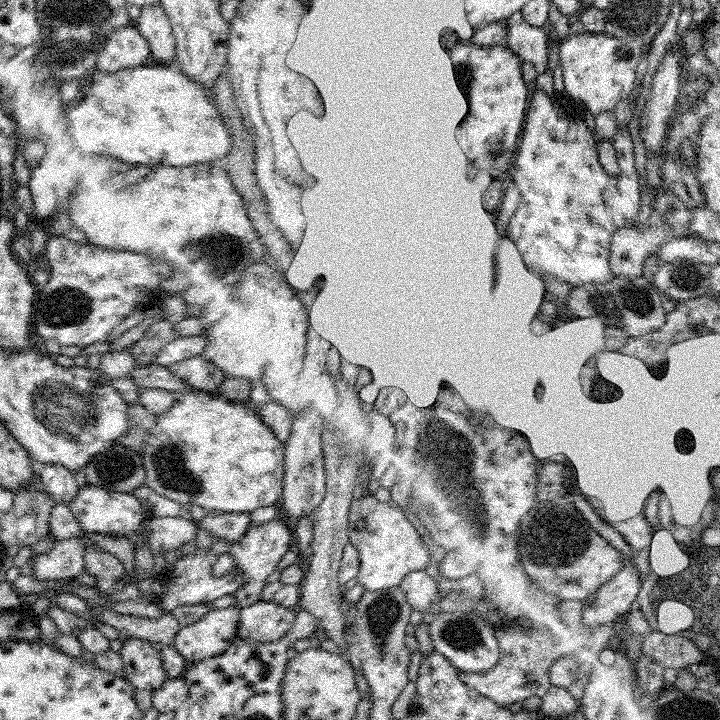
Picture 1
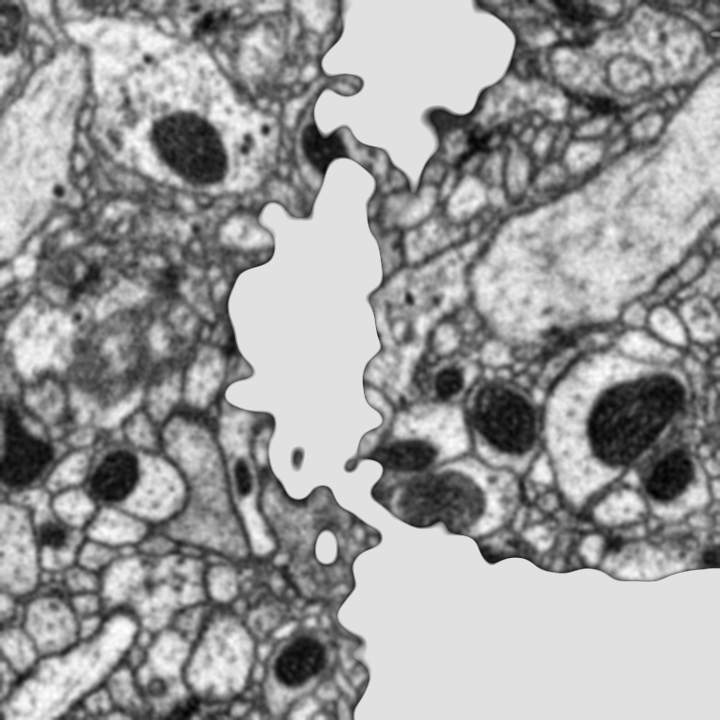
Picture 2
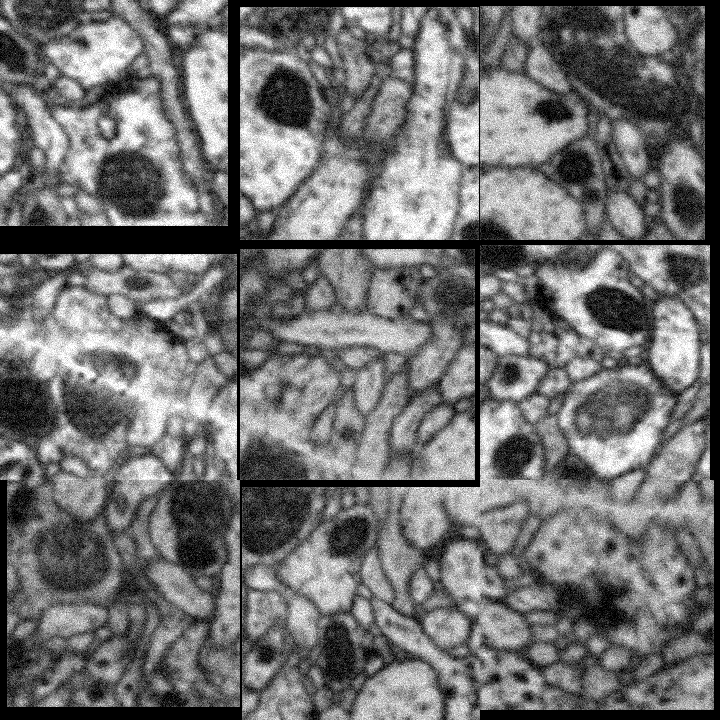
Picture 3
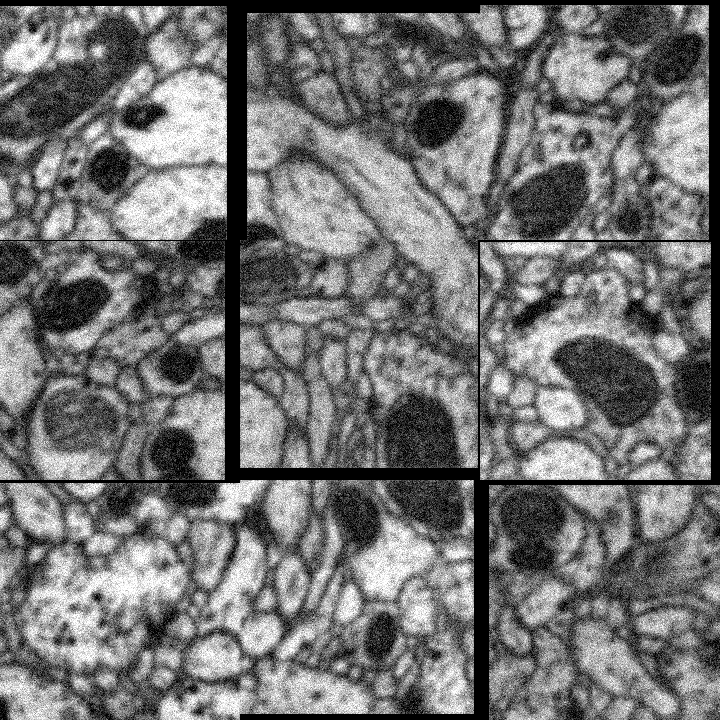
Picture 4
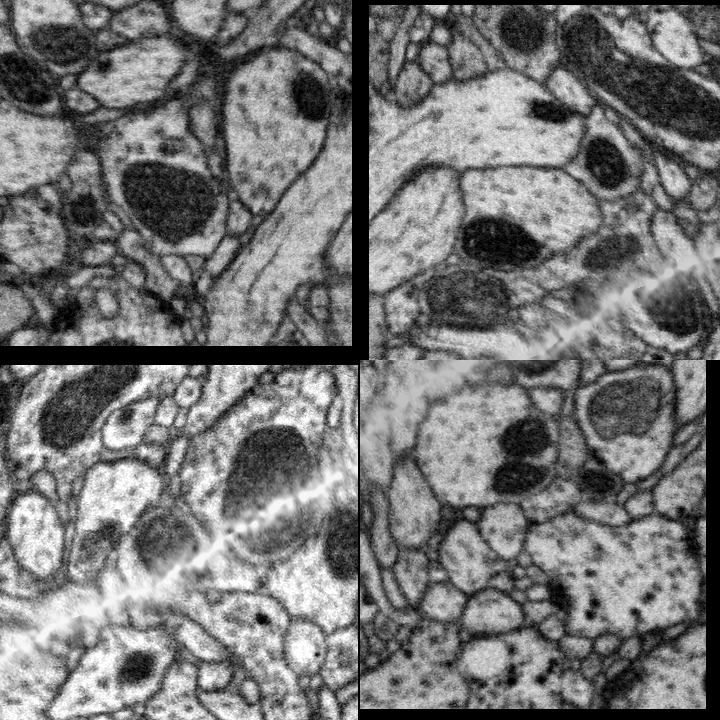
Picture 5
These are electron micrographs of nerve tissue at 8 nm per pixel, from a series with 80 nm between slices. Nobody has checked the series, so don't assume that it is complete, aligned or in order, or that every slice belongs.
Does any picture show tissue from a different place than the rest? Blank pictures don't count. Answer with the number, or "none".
2

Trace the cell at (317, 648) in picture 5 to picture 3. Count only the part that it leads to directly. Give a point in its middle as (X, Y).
(303, 620)

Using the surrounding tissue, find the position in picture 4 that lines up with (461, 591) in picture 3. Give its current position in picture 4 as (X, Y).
(244, 591)

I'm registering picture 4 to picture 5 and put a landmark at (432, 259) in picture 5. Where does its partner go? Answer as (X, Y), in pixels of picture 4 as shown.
(301, 240)

